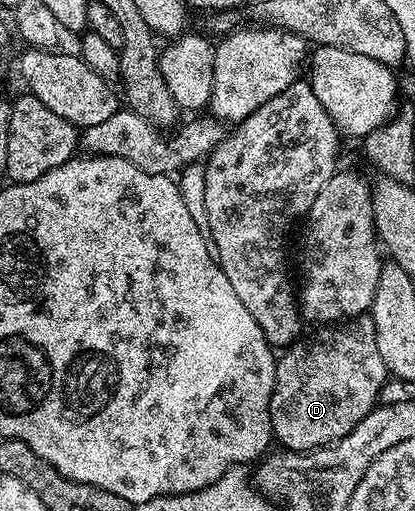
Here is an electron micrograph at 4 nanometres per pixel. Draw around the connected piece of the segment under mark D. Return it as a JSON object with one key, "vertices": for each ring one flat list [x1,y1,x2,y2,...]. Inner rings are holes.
{"vertices":[[371,315,353,316,343,322,331,326,320,326,313,336,305,335,297,339,291,346,283,349,282,355,276,361,276,381,274,394,270,402,270,422,272,435,281,440,283,447,289,452,310,452,313,448,321,448,327,444,338,442,366,414,377,407,381,399,380,391,384,383,390,380,386,362,382,362,382,354,378,354,378,338,374,330]]}

